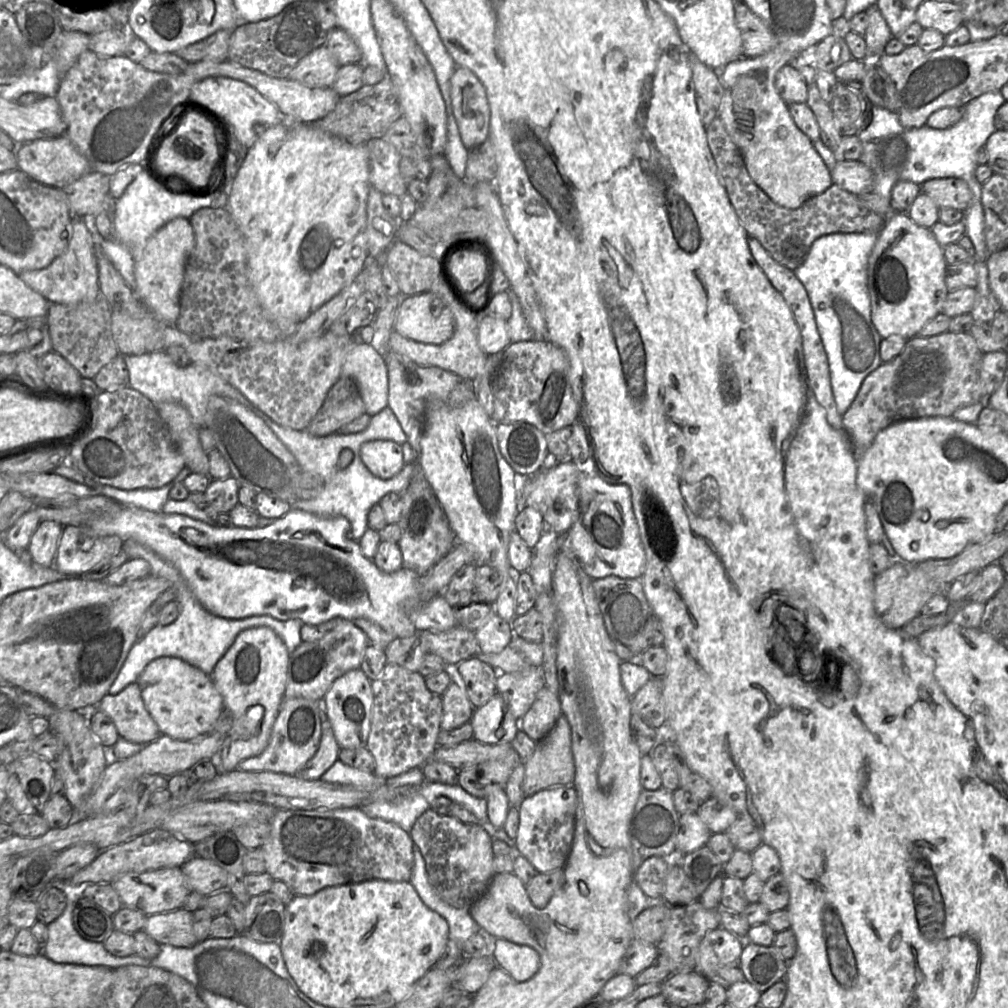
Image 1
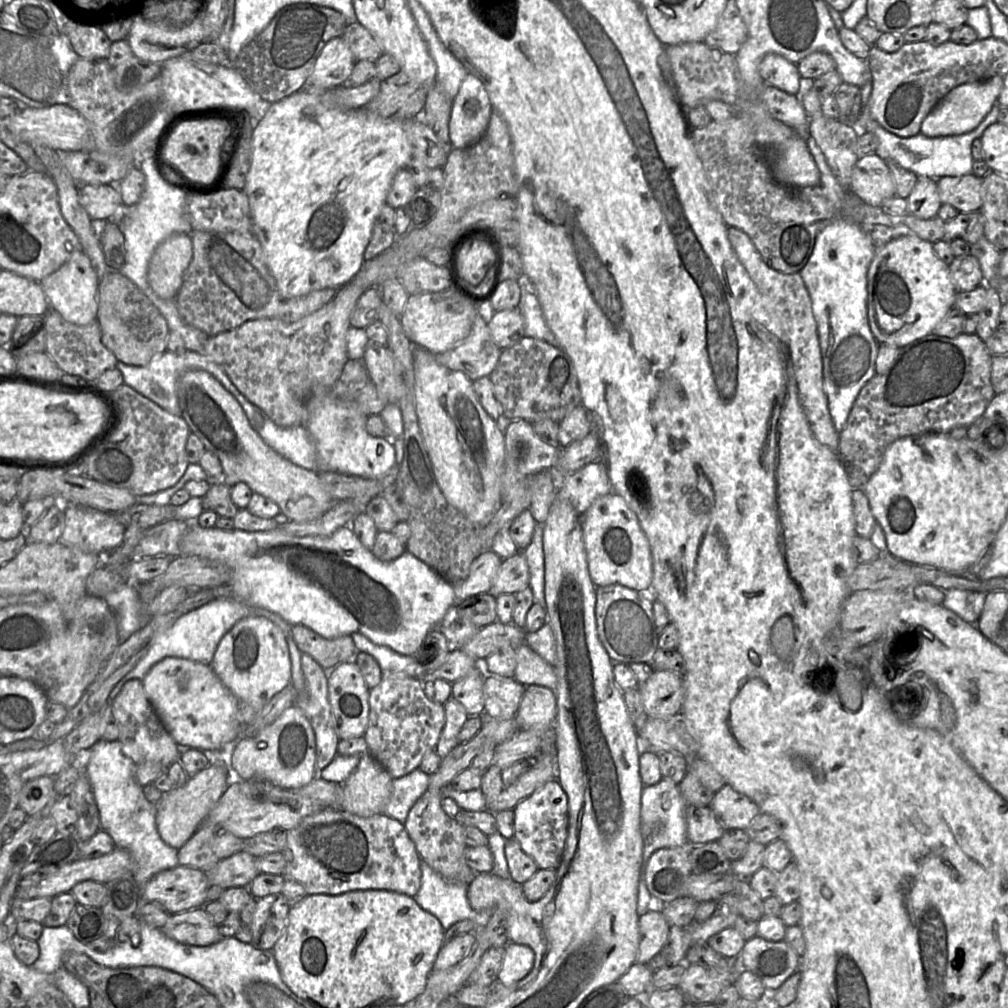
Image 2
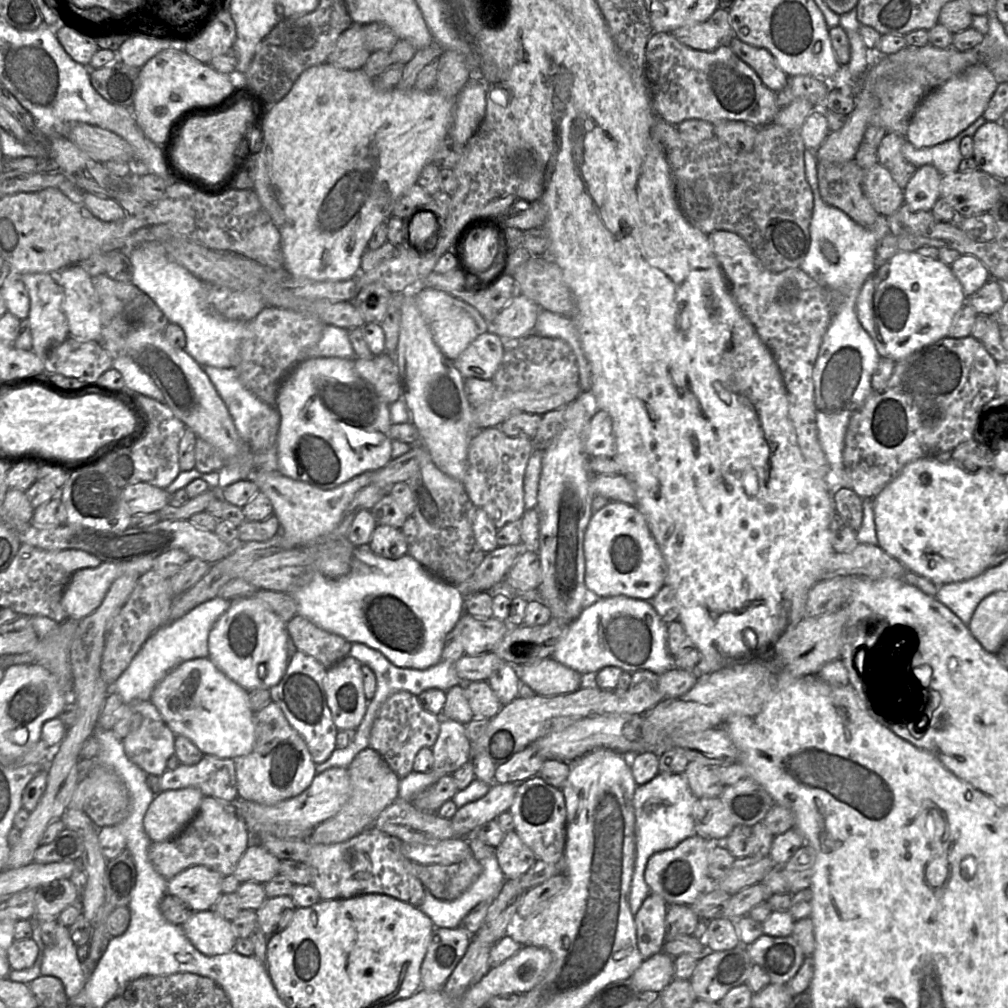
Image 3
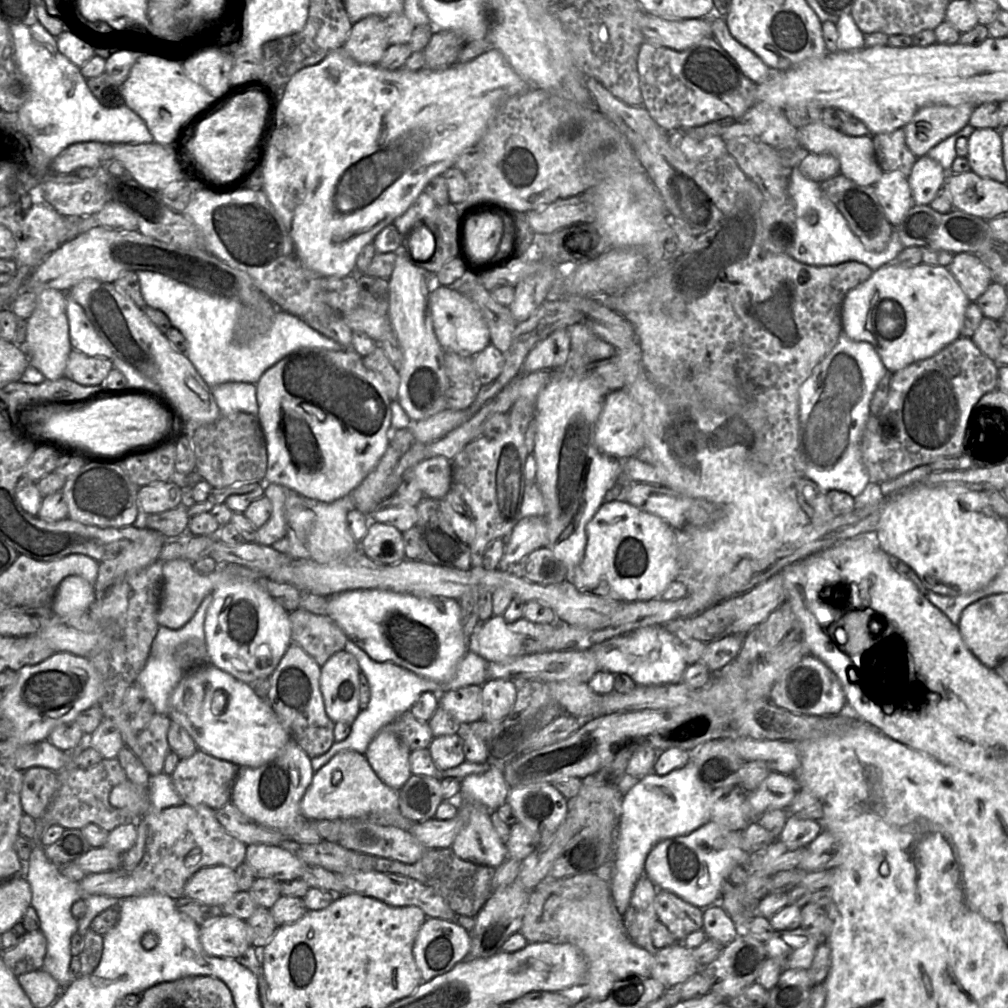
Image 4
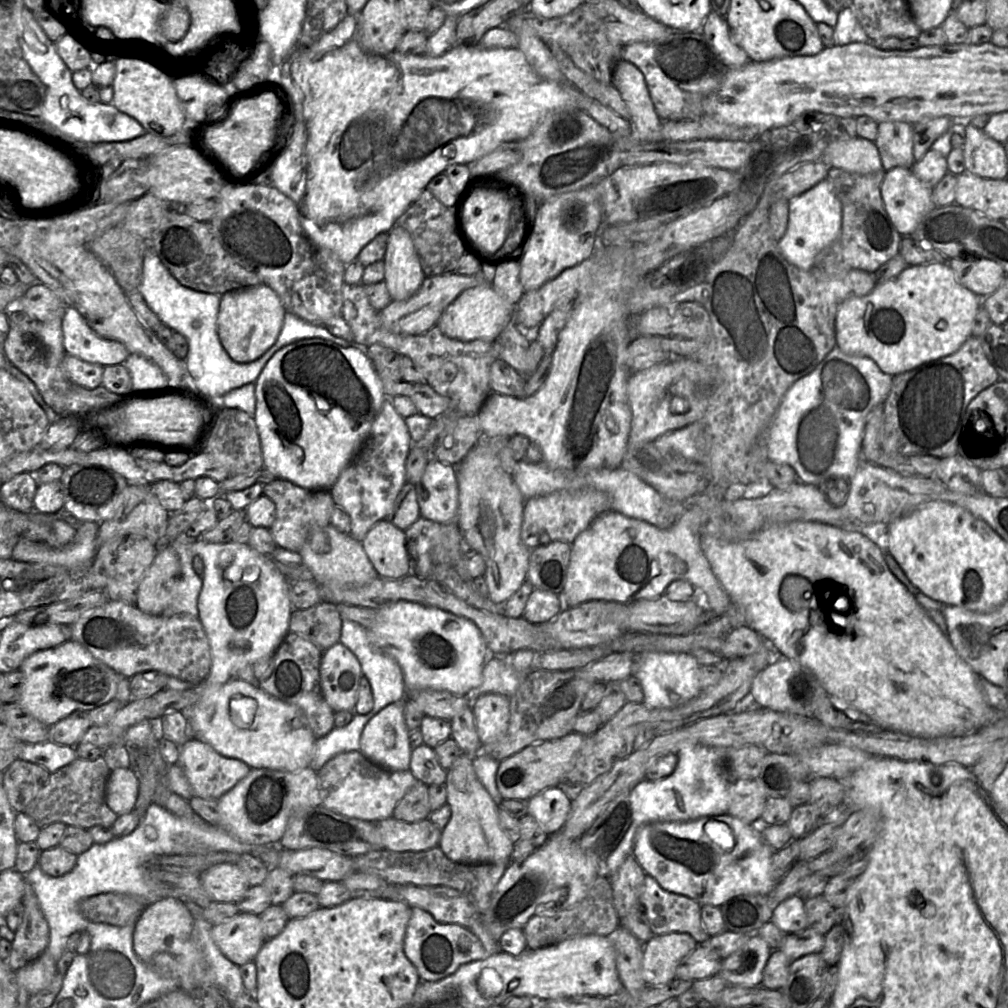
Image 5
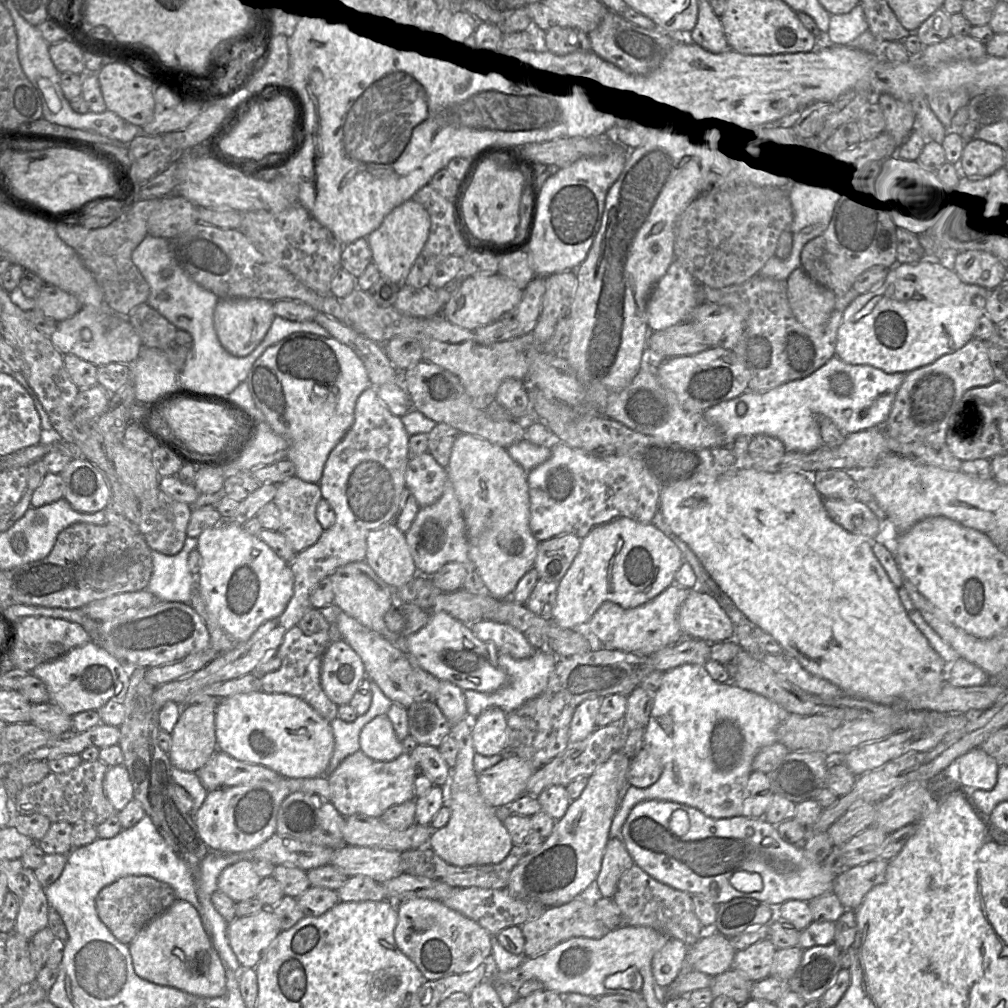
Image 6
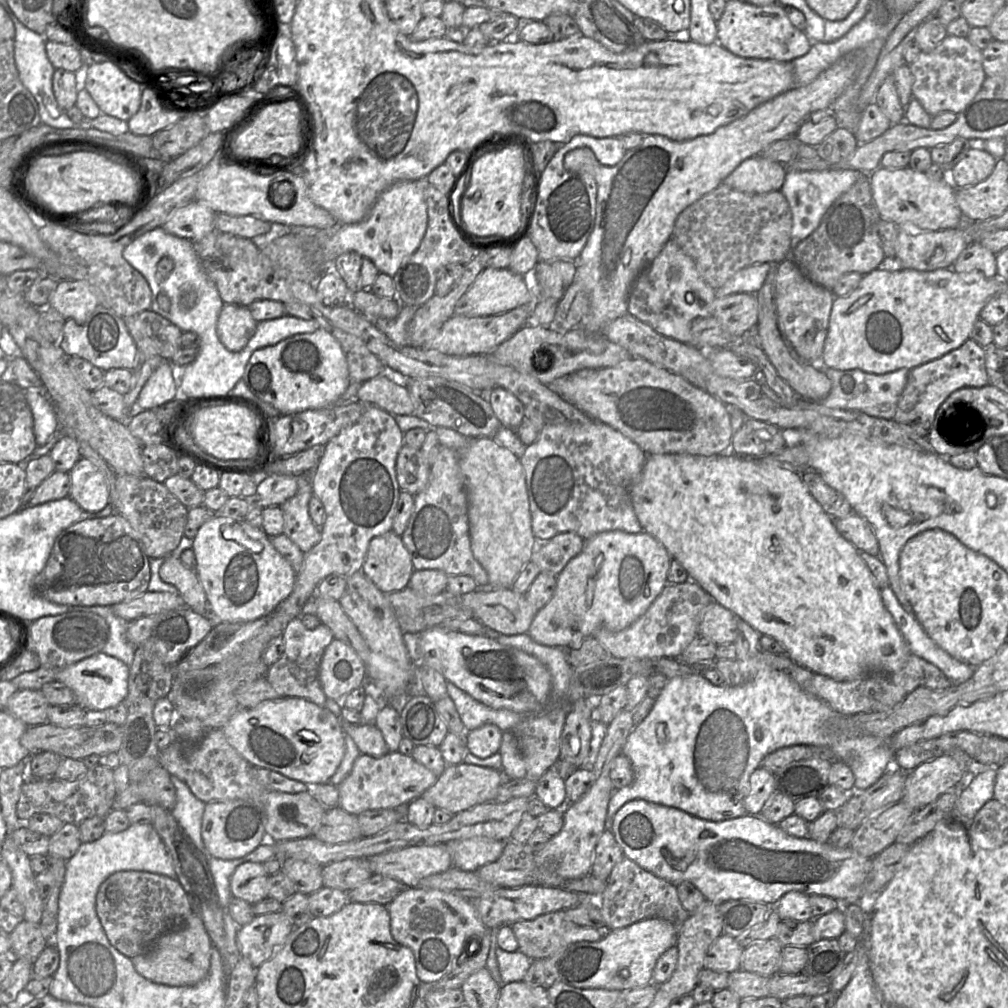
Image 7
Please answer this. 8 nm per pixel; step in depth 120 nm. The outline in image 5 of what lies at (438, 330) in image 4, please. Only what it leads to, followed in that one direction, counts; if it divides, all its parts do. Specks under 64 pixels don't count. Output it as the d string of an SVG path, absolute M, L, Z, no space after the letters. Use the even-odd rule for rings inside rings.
M484 284L464 290L443 311L437 322L442 333L461 341L495 341L503 328L512 321L515 305L505 300L492 286Z

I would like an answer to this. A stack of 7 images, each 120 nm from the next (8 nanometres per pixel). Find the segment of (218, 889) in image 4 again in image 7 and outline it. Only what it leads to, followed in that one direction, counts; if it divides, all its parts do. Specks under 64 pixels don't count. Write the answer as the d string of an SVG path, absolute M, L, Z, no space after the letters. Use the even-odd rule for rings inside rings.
M246 862L236 868L230 879L231 894L251 905L268 897L270 875L262 863Z

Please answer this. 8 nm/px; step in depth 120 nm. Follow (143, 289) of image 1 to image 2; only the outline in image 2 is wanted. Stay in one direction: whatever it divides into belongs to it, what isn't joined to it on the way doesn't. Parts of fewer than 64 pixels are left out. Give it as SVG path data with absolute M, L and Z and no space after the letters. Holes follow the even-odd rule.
M176 233L155 249L148 268L153 291L162 299L175 299L193 256L190 234Z

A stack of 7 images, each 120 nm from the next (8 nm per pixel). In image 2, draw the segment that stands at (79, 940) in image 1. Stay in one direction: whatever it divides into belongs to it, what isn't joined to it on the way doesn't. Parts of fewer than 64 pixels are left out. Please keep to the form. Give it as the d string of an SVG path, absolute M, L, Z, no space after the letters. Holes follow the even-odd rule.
M67 924L59 927L43 926L37 943L39 957L32 967L50 975L63 966L63 956L67 952L73 951L85 954L92 960L95 959L95 956L101 956L99 952L79 941Z

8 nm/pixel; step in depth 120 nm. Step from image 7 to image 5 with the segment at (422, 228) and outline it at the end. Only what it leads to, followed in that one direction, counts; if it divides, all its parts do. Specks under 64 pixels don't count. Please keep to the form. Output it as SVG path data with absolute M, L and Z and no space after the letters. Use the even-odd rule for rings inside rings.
M395 225L388 232L383 262L384 282L393 301L412 297L426 278L412 238L400 226Z

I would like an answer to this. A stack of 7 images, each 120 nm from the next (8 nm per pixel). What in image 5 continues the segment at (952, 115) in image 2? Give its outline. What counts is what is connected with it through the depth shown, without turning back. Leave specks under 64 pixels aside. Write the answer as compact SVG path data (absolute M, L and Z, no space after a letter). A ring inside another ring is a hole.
M939 116L923 118L912 124L913 155L915 162L920 160L931 149L932 144L949 130L952 123L952 118Z

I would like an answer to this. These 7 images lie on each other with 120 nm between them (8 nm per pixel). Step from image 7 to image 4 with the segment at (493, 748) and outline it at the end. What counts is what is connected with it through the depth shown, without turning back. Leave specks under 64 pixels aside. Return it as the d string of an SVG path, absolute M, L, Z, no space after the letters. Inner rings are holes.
M487 679L482 684L483 720L499 721L512 710L518 688L509 679Z

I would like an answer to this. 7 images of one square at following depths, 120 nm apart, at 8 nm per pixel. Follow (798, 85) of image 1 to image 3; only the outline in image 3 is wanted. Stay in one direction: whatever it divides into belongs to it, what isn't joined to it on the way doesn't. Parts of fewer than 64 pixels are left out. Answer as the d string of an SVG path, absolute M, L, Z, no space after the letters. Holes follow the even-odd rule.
M737 37L730 41L728 47L757 73L770 90L777 93L787 86L789 76L779 68L769 51L746 44Z

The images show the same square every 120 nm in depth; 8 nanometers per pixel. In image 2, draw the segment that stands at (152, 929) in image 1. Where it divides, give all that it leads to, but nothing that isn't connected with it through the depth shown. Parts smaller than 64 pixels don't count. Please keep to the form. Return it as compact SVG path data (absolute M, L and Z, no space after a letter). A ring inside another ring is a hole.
M203 907L170 914L160 930L172 940L192 946L209 946L222 938L219 927Z

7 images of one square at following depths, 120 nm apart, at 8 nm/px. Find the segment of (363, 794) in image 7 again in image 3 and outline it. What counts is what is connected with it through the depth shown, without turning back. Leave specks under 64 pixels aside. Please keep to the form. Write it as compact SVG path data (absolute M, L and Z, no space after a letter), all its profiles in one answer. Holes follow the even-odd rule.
M334 767L316 774L310 786L301 794L267 806L236 798L232 804L239 817L254 817L259 822L272 821L302 828L314 829L324 821L335 816L346 804L351 793L348 769Z

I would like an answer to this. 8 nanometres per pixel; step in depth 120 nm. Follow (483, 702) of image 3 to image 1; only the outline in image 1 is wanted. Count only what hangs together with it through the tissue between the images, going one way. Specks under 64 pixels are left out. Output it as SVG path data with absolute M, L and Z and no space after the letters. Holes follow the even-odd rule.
M529 665L524 670L507 673L500 671L496 690L506 700L516 719L521 719L532 706L536 695L545 686L541 667Z

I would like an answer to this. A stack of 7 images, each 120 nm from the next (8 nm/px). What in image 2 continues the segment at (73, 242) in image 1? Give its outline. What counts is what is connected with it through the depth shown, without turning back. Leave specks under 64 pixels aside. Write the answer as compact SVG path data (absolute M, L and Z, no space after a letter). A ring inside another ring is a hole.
M78 250L55 272L39 282L50 304L50 309L58 312L66 321L84 326L97 320L98 285L100 276L91 260L83 251Z

